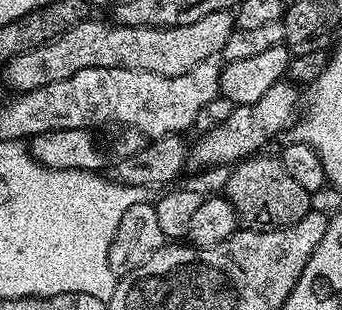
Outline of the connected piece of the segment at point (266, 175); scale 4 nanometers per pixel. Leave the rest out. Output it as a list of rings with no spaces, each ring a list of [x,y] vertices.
[[[258,154],[249,157],[248,160],[242,160],[232,165],[229,177],[225,183],[223,194],[231,202],[231,206],[235,206],[238,221],[246,229],[255,232],[267,232],[271,228],[292,228],[295,222],[299,222],[299,218],[303,218],[311,211],[311,194],[307,190],[303,190],[303,186],[299,186],[299,182],[291,179],[291,174],[287,174],[287,170],[283,170],[280,159],[273,160],[266,154]]]

